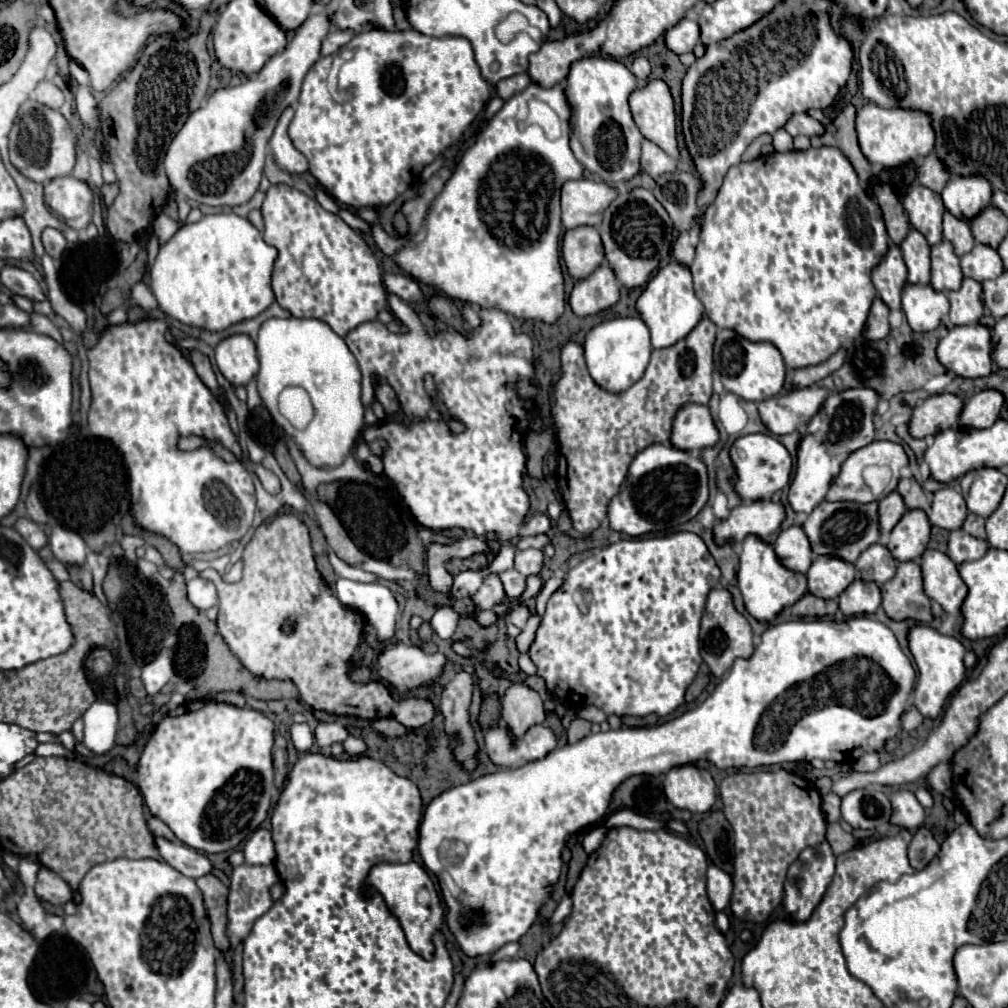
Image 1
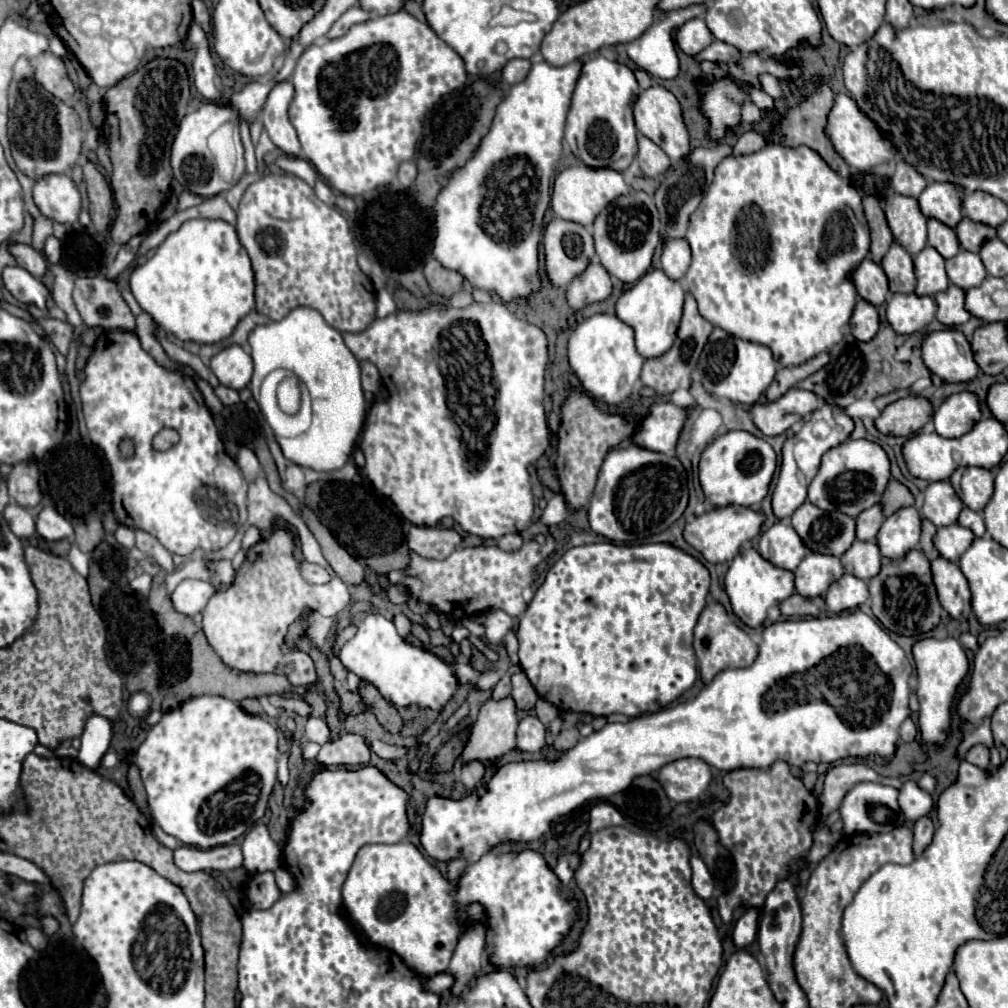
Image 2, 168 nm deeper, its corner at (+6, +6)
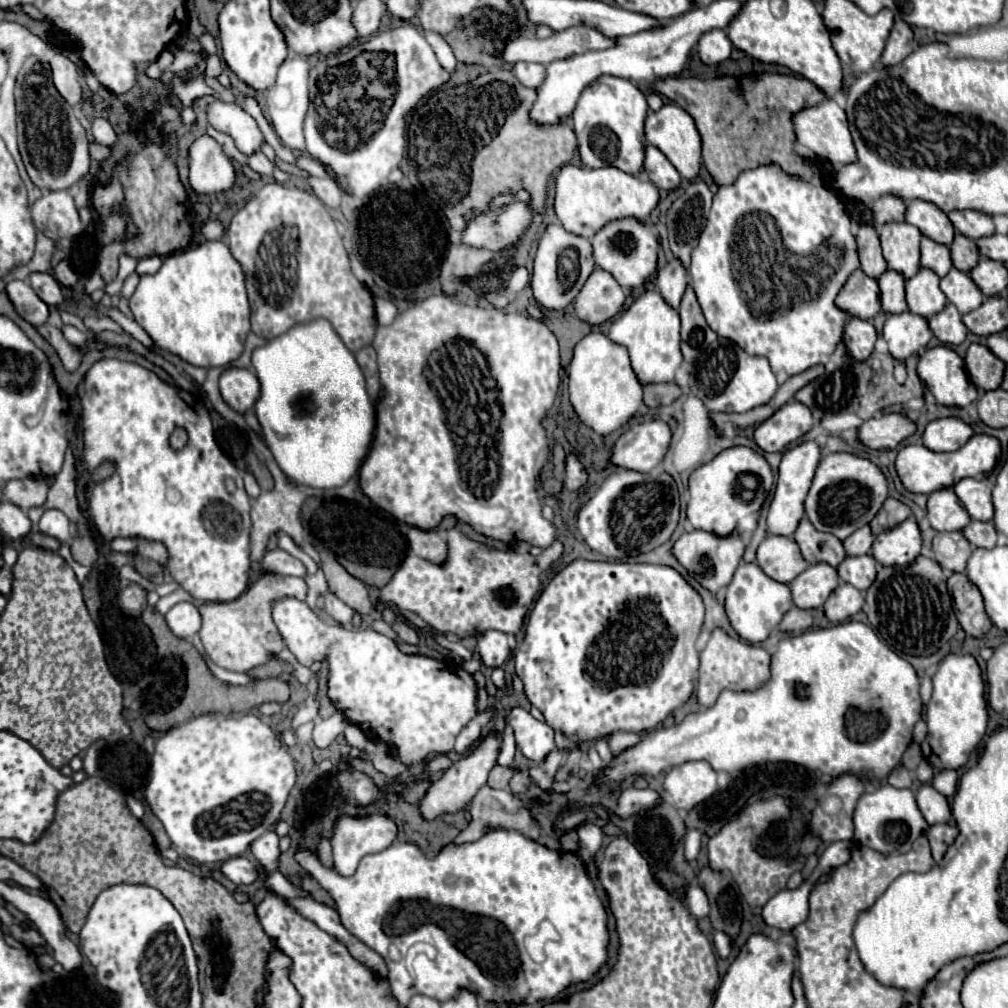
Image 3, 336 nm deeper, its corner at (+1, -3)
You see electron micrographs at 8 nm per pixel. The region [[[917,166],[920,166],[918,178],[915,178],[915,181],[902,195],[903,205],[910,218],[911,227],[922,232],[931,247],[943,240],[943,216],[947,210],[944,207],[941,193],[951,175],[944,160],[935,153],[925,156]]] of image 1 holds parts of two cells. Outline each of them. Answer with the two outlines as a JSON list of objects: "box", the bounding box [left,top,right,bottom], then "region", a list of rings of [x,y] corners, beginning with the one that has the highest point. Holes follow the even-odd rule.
[{"box":[915,153,951,193],"region":[[[931,153],[921,159],[917,166],[920,168],[918,168],[918,178],[915,178],[915,182],[933,189],[933,192],[942,193],[942,189],[951,177],[944,160],[937,154]]]},{"box":[902,181,947,247],"region":[[[914,181],[902,199],[911,227],[922,232],[930,247],[939,244],[943,240],[943,216],[947,212],[941,193]]]}]

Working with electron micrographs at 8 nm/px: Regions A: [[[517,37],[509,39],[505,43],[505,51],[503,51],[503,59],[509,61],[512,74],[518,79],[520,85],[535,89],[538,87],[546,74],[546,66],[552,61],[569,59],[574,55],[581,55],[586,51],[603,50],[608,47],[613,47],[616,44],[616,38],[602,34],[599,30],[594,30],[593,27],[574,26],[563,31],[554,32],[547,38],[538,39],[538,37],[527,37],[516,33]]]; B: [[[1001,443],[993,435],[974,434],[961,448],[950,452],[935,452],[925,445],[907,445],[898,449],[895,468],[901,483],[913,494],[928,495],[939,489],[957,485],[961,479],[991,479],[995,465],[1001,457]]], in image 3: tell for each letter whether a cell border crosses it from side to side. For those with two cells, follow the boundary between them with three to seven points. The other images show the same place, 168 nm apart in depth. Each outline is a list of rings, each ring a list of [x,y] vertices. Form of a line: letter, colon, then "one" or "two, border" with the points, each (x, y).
A: two, border (509, 65), (518, 60), (525, 60), (541, 62), (545, 66)
B: one

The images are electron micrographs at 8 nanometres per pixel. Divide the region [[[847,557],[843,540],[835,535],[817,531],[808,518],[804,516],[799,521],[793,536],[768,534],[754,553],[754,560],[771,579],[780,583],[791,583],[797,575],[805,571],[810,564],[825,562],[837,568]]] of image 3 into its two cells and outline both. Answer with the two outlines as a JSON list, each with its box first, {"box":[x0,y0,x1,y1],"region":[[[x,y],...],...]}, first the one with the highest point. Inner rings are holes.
[{"box":[792,516,847,568],"region":[[[806,516],[799,521],[792,537],[801,549],[802,558],[810,564],[825,562],[837,568],[847,557],[843,540],[835,535],[817,531]]]},{"box":[754,534,810,583],"region":[[[768,534],[754,553],[754,560],[771,579],[791,583],[810,566],[792,536]]]}]

